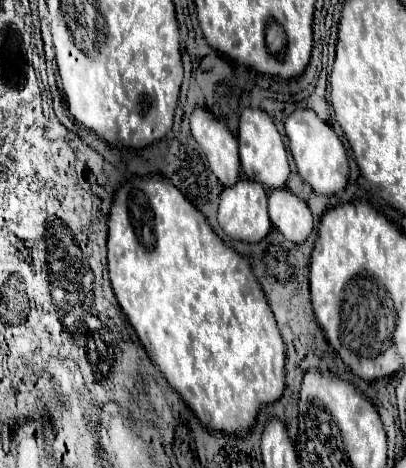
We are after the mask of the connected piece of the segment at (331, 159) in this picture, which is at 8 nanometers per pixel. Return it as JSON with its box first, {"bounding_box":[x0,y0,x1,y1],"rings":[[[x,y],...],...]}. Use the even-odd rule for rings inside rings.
{"bounding_box":[286,109,348,195],"rings":[[[296,109],[288,119],[286,119],[286,135],[288,135],[288,145],[290,153],[296,161],[298,175],[312,187],[314,193],[318,195],[334,195],[344,191],[348,185],[348,159],[346,159],[346,149],[338,135],[332,131],[332,127],[316,117],[314,111],[310,109]]]}

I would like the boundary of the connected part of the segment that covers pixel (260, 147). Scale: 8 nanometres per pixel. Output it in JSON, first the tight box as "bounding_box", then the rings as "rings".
{"bounding_box":[238,109,288,189],"rings":[[[244,109],[240,115],[238,127],[238,145],[240,145],[240,163],[246,179],[264,185],[266,189],[282,189],[288,179],[288,159],[282,137],[274,127],[274,121],[262,109]]]}

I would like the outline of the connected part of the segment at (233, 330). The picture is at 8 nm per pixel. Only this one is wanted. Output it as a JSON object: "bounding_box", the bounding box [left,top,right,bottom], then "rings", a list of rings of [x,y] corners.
{"bounding_box":[108,177,286,437],"rings":[[[150,177],[150,179],[134,179],[128,185],[120,187],[120,191],[116,193],[114,205],[110,209],[110,219],[108,219],[108,271],[110,271],[110,283],[112,283],[118,305],[122,307],[130,325],[134,327],[134,331],[136,331],[140,343],[144,345],[150,361],[166,377],[168,385],[180,393],[184,403],[202,421],[202,425],[206,425],[206,429],[236,435],[236,437],[246,437],[256,421],[260,407],[278,401],[282,397],[284,387],[286,387],[286,381],[284,381],[286,347],[284,347],[282,335],[278,331],[276,319],[268,307],[268,301],[266,301],[260,285],[256,283],[254,273],[252,273],[250,265],[246,263],[246,259],[240,257],[234,249],[224,245],[224,241],[208,225],[206,217],[170,181],[166,181],[164,177]]]}

